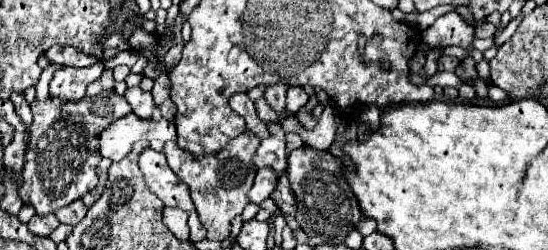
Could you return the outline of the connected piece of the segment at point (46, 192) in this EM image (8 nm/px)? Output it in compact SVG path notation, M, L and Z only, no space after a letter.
M110 89L80 101L62 101L58 97L48 97L46 101L34 99L32 111L34 121L30 125L30 143L24 157L18 195L24 205L32 205L36 209L36 215L48 215L96 187L96 167L102 159L98 151L100 131L132 113L132 107L124 95L116 95Z

